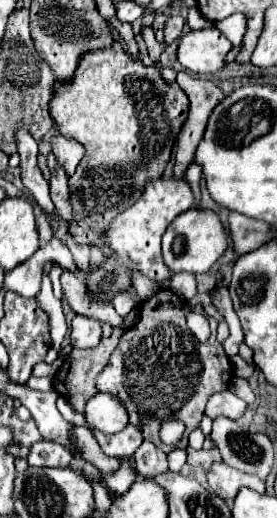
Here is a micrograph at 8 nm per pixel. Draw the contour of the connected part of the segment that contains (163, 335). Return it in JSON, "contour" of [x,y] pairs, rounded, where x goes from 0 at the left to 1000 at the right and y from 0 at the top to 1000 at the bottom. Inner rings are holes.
{"contour":[[[574,560],[552,575],[509,587],[502,618],[444,641],[394,703],[350,726],[350,753],[422,764],[466,799],[466,815],[502,830],[516,826],[516,846],[588,865],[588,873],[675,865],[675,846],[718,826],[755,764],[819,753],[841,734],[841,707],[776,656],[783,622],[755,614],[762,653],[726,664],[675,637],[668,610],[682,602],[690,595],[639,568],[617,560]],[[610,811],[653,811],[668,819],[661,846],[625,861],[588,857],[574,846],[581,819]]]}

